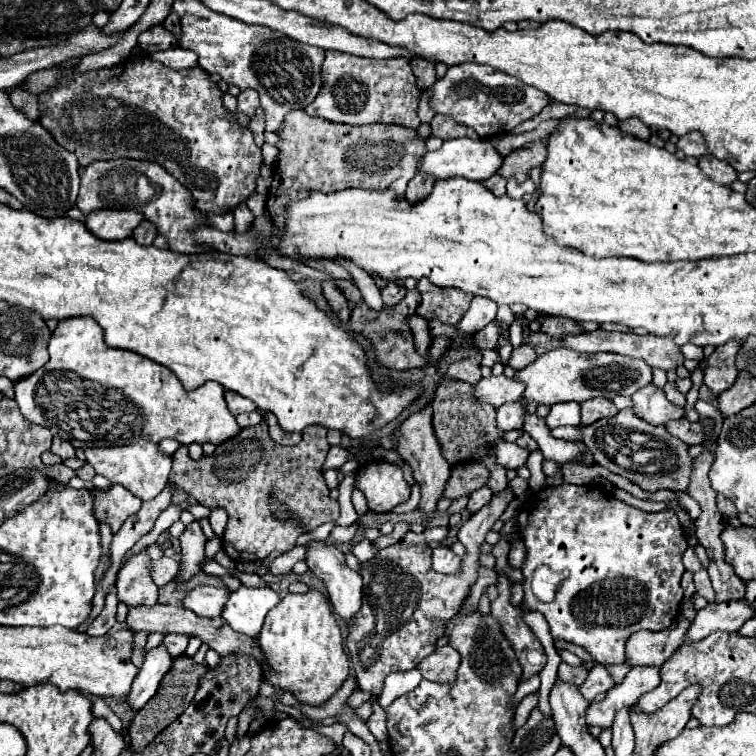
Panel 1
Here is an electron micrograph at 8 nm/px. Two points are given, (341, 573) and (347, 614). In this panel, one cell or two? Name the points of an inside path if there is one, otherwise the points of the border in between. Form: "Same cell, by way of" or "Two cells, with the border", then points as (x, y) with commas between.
Same cell, by way of (346, 594)

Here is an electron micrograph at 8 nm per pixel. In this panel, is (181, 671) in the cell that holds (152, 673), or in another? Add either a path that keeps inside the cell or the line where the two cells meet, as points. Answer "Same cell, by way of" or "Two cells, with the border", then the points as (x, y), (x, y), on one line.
Two cells, with the border (135, 714), (157, 693), (162, 677), (165, 677), (165, 674), (172, 668), (174, 658)

